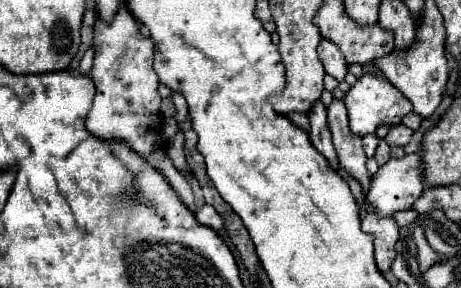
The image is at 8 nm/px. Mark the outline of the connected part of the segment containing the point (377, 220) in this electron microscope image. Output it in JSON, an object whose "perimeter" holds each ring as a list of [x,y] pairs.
{"perimeter":[[[366,210],[362,218],[362,230],[374,236],[374,258],[380,272],[386,272],[396,256],[394,244],[398,240],[398,224],[392,218],[378,216],[374,210]]]}

